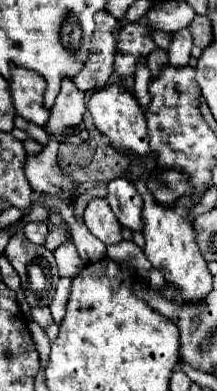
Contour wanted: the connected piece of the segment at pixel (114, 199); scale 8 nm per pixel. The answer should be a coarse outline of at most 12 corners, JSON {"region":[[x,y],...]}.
{"region":[[129,179],[107,183],[107,203],[123,227],[143,227],[143,201]]}

